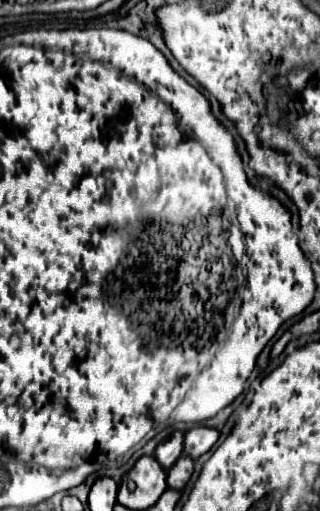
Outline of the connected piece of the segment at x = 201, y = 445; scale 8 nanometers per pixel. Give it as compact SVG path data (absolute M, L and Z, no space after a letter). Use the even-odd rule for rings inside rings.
M193 427L185 433L185 455L189 455L191 459L197 459L201 455L205 455L219 439L219 431L213 427Z

